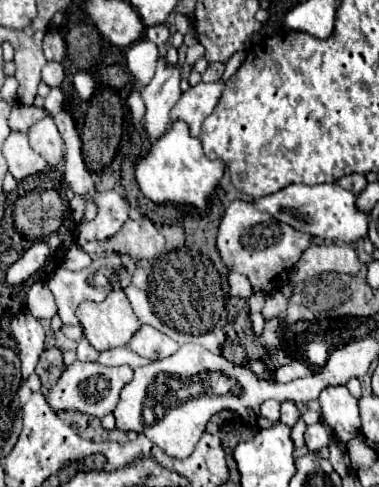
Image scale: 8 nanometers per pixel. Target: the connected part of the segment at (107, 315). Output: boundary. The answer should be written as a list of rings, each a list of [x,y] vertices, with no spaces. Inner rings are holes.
[[[122,289],[112,291],[102,303],[82,303],[76,317],[84,327],[84,335],[98,351],[128,345],[142,325]]]

